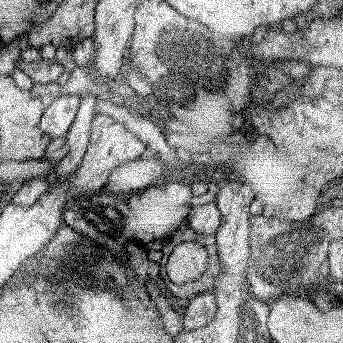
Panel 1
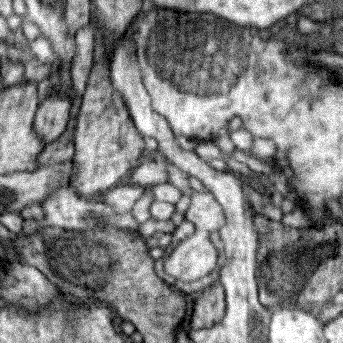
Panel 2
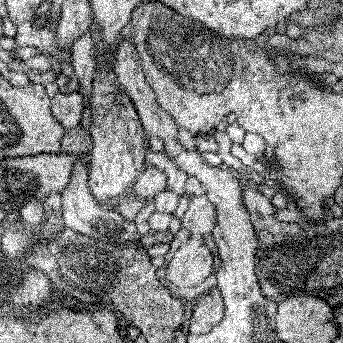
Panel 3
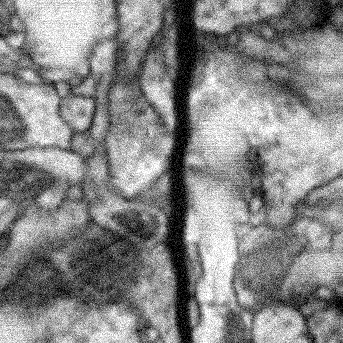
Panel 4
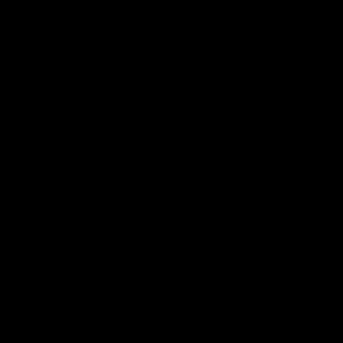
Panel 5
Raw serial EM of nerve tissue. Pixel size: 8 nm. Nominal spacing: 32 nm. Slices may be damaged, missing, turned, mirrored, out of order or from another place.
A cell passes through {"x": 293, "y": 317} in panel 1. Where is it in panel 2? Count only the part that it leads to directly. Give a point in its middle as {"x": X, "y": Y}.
{"x": 295, "y": 337}

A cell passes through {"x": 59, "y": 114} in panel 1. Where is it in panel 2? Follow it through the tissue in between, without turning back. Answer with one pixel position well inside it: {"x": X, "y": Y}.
{"x": 52, "y": 116}

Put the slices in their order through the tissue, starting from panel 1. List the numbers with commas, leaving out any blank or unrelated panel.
1, 4, 3, 2

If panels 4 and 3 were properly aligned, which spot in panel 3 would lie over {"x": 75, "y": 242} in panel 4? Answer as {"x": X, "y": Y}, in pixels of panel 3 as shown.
{"x": 58, "y": 249}

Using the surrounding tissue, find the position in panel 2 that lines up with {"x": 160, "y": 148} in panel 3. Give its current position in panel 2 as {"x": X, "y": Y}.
{"x": 156, "y": 146}

